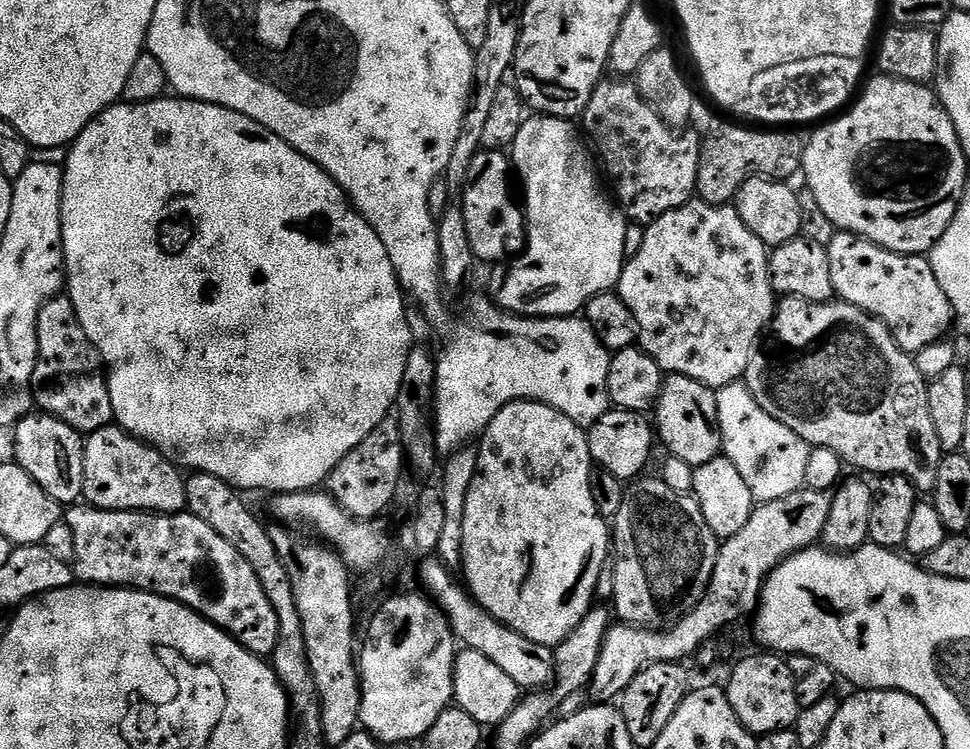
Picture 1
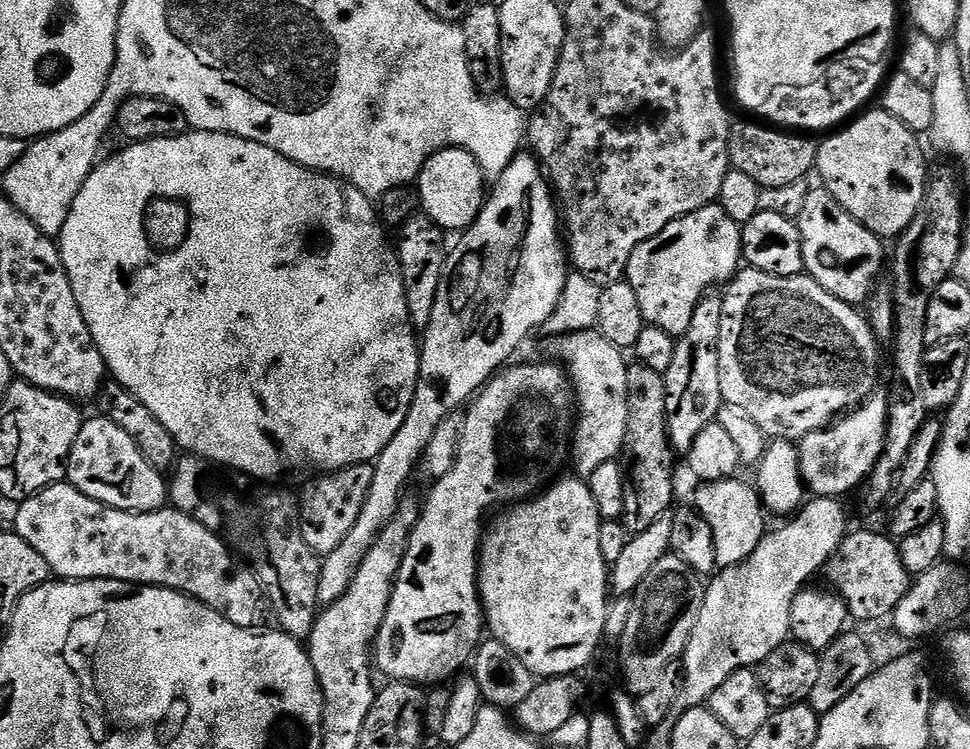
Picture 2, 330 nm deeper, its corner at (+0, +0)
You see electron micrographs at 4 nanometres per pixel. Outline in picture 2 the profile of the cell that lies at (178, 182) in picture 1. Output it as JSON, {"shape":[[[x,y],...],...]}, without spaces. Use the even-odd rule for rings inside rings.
{"shape":[[[189,130],[181,136],[170,138],[154,138],[153,140],[138,140],[129,143],[128,148],[116,152],[112,157],[101,159],[92,173],[86,178],[82,190],[78,190],[78,198],[70,206],[70,214],[66,218],[66,226],[58,237],[60,257],[64,263],[66,274],[70,278],[70,286],[74,290],[74,298],[78,298],[78,310],[82,310],[82,318],[92,335],[94,346],[98,354],[102,354],[107,375],[117,384],[121,384],[174,438],[177,449],[193,456],[201,456],[212,464],[220,464],[223,468],[232,468],[235,472],[242,472],[257,482],[268,480],[284,480],[287,476],[311,477],[313,474],[336,472],[340,468],[349,468],[355,464],[374,462],[390,446],[390,438],[402,430],[402,422],[406,422],[406,414],[414,402],[416,383],[420,377],[420,344],[418,343],[417,329],[412,327],[412,319],[406,304],[406,290],[404,279],[400,273],[400,262],[390,240],[384,237],[386,231],[373,201],[360,193],[355,186],[345,180],[338,180],[335,176],[326,176],[322,172],[313,172],[311,168],[304,168],[286,158],[278,150],[270,150],[270,146],[262,146],[262,142],[250,142],[246,138],[232,136],[229,132],[198,132]]]}

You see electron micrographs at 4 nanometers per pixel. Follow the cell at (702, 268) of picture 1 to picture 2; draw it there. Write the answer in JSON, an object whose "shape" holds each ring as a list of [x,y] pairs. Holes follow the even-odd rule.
{"shape":[[[719,203],[708,204],[702,210],[694,210],[694,214],[686,214],[682,218],[672,220],[670,226],[666,226],[666,230],[662,230],[662,234],[658,234],[654,238],[650,238],[646,242],[642,242],[634,250],[634,254],[630,254],[630,262],[628,263],[627,281],[630,286],[634,286],[634,294],[638,297],[638,304],[642,306],[642,318],[645,325],[657,328],[658,330],[666,330],[666,334],[679,338],[682,334],[686,334],[687,328],[690,326],[690,318],[694,318],[694,310],[698,306],[698,302],[703,300],[705,296],[713,291],[715,284],[721,286],[727,285],[732,277],[740,271],[742,267],[742,257],[744,255],[744,247],[742,246],[742,228],[741,225],[734,222],[734,218],[730,218],[730,214],[726,214],[726,210],[722,210]]]}

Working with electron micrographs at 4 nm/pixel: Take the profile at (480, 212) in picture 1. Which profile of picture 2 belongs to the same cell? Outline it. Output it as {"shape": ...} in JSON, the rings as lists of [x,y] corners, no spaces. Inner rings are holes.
{"shape":[[[443,148],[424,163],[418,177],[418,204],[445,233],[463,233],[480,217],[486,199],[486,177],[472,152],[465,148]]]}

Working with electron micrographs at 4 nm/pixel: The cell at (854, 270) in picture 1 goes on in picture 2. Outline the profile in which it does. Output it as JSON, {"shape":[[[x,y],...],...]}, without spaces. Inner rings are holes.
{"shape":[[[823,186],[813,187],[808,193],[806,206],[802,209],[798,223],[800,225],[800,233],[802,234],[804,272],[811,276],[814,282],[818,282],[818,286],[822,286],[822,290],[834,294],[834,298],[838,298],[842,302],[853,306],[863,305],[865,301],[869,299],[868,291],[875,286],[876,279],[880,276],[880,271],[882,271],[883,268],[885,271],[885,241],[881,239],[881,237],[875,236],[866,226],[858,223],[858,221],[829,194],[827,188]]]}

